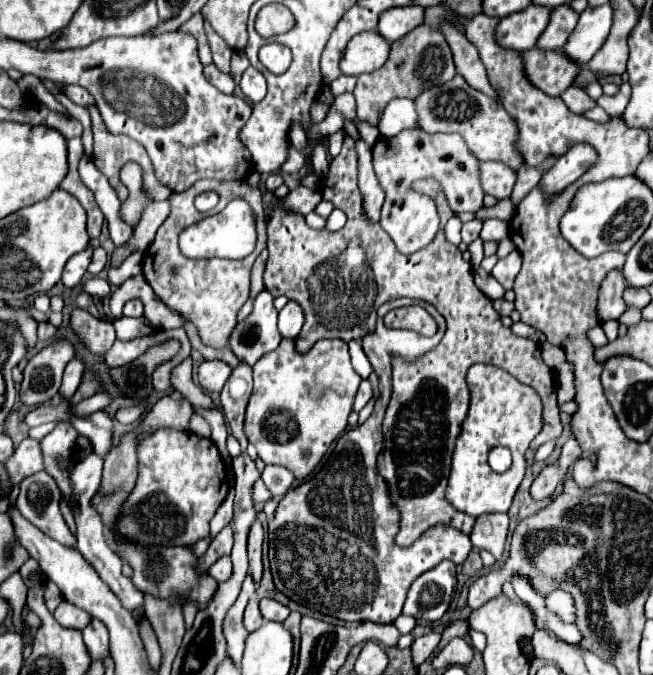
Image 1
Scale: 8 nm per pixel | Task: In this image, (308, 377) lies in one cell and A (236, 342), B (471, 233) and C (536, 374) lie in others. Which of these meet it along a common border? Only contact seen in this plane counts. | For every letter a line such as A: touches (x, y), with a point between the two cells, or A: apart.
A: touches (268, 352)
B: apart
C: touches (316, 341)

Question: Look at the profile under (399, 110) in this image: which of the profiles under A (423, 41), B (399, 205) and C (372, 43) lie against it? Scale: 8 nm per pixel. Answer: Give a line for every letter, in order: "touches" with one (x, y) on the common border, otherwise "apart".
A: touches (388, 102)
B: touches (400, 131)
C: apart

